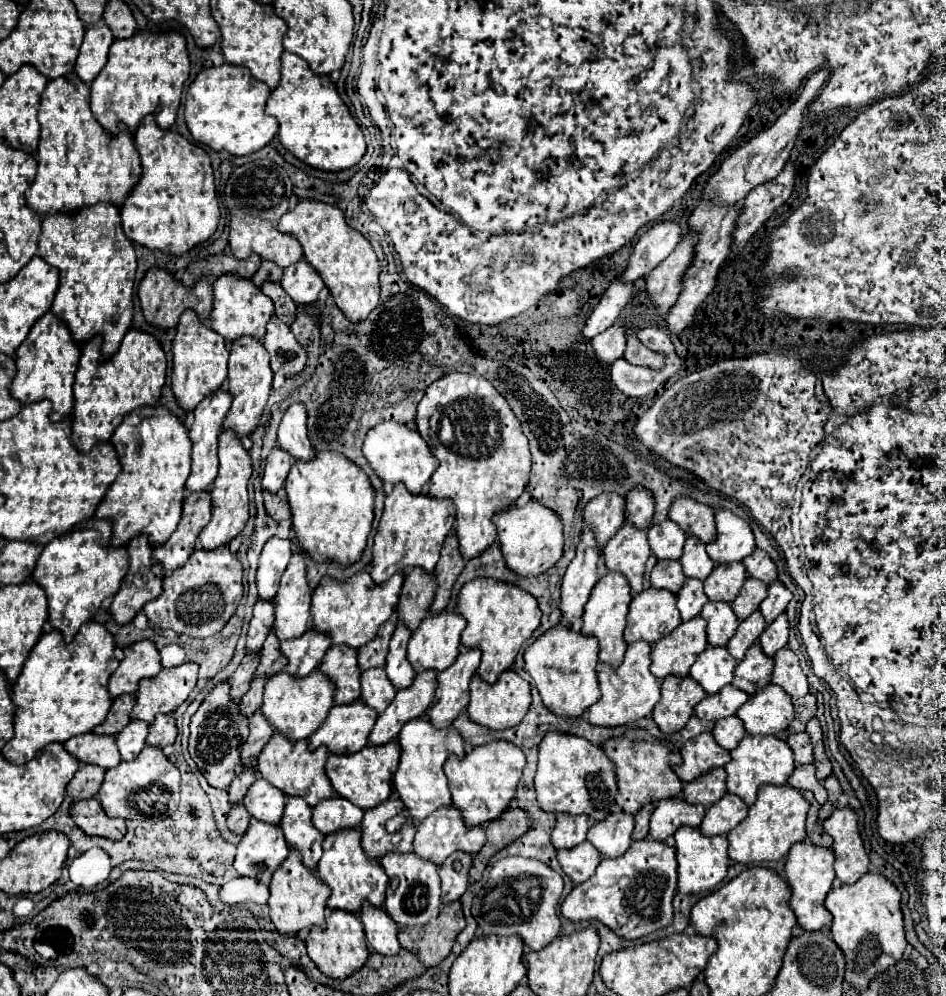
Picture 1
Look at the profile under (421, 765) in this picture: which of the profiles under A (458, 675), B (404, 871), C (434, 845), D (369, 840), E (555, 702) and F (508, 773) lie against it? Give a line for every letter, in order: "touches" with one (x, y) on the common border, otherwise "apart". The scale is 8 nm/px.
A: touches (434, 723)
B: apart
C: touches (434, 811)
D: touches (402, 802)
E: apart
F: touches (446, 773)

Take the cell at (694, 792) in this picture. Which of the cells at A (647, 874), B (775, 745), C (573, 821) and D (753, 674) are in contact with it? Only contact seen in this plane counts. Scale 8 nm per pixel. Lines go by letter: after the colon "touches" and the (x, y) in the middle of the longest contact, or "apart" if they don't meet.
A: apart
B: touches (725, 779)
C: apart
D: apart

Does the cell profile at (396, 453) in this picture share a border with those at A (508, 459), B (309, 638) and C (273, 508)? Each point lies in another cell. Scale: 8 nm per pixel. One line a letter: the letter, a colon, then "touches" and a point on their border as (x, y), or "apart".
A: touches (432, 454)
B: apart
C: apart

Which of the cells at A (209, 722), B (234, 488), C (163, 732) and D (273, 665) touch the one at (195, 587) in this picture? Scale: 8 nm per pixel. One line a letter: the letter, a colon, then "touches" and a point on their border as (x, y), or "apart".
A: apart
B: touches (211, 548)
C: apart
D: apart

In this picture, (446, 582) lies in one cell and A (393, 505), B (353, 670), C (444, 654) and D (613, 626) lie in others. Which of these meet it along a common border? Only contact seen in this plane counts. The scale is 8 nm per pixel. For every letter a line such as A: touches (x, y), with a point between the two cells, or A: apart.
A: touches (440, 551)
B: apart
C: touches (437, 612)
D: apart

